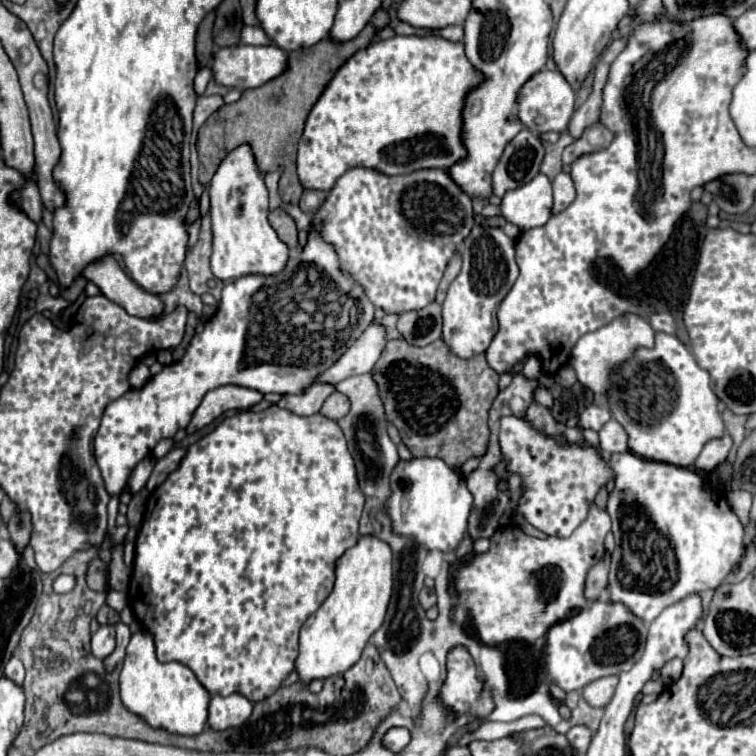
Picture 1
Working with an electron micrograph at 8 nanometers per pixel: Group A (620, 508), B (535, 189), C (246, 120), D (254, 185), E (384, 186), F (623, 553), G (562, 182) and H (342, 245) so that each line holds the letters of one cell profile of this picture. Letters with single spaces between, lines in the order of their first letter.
A F
B
C
D
E H
G

